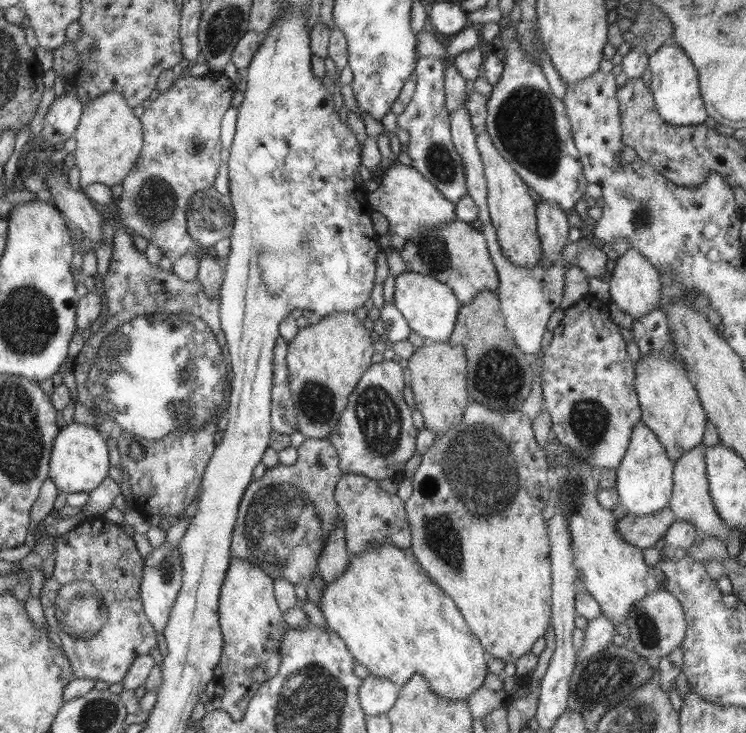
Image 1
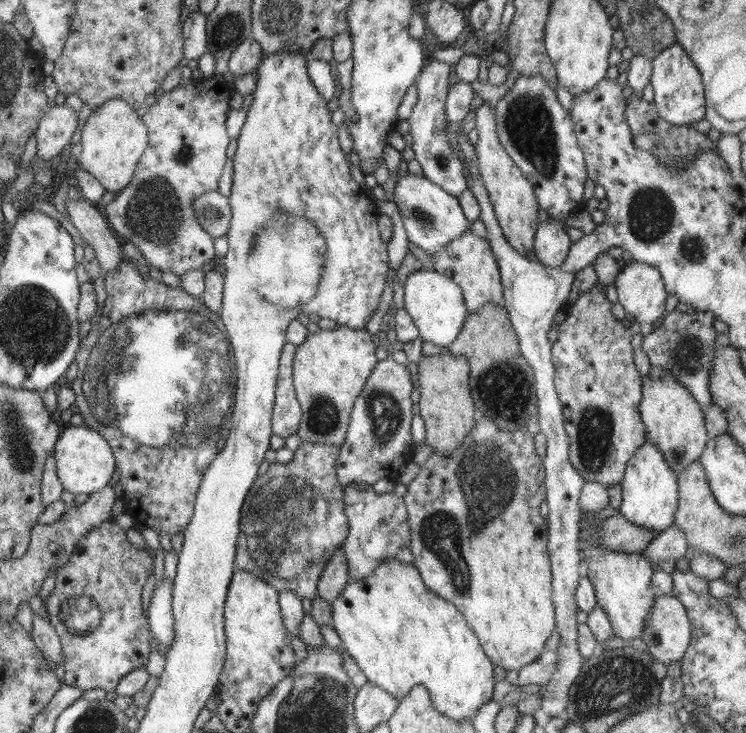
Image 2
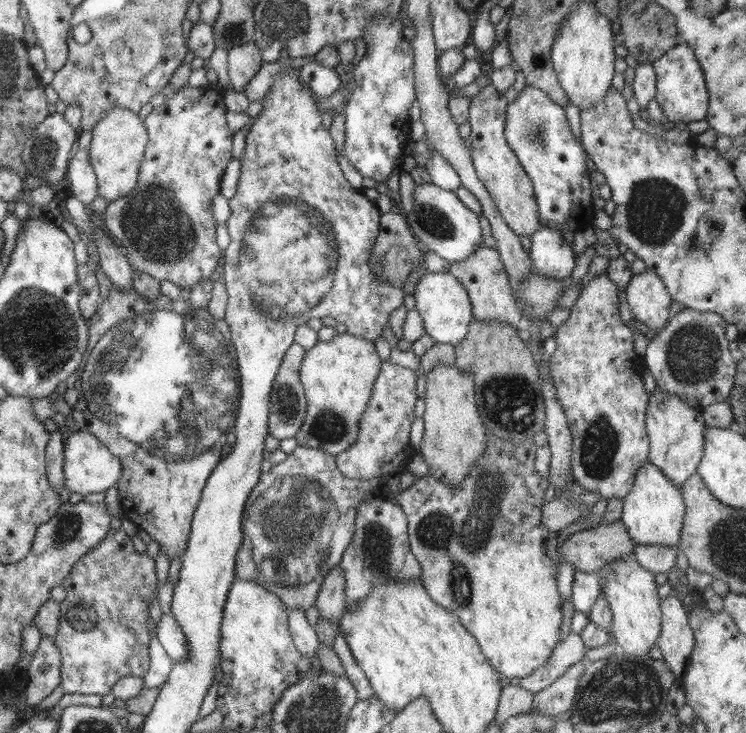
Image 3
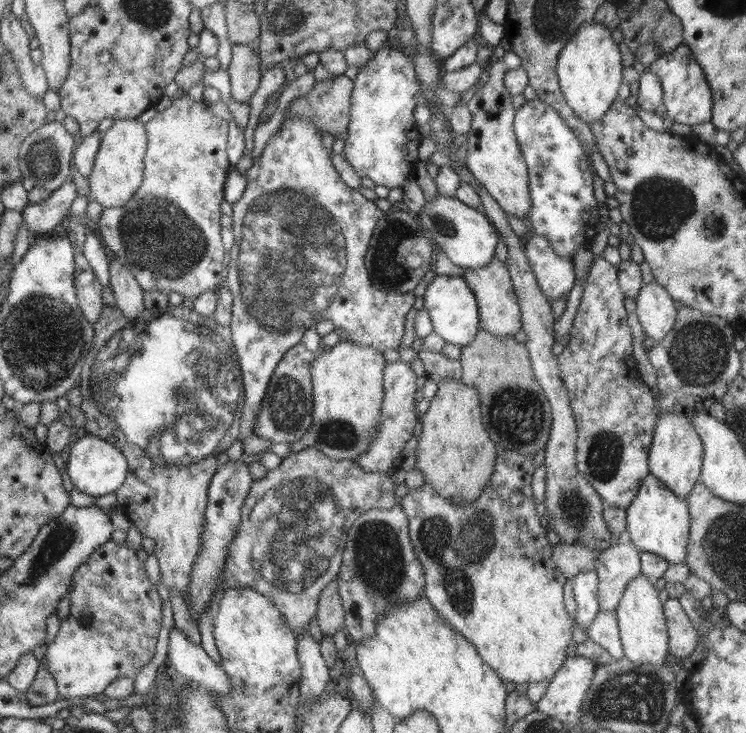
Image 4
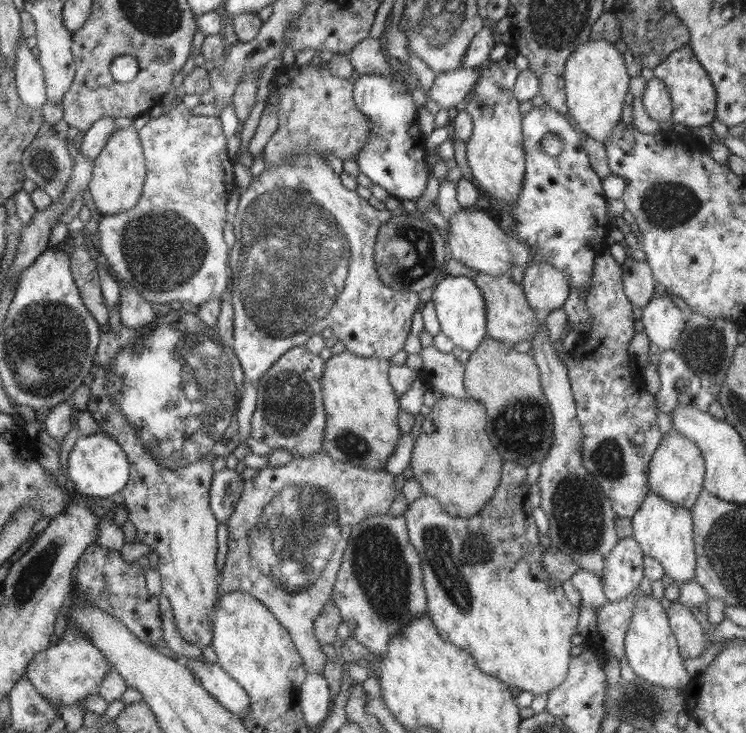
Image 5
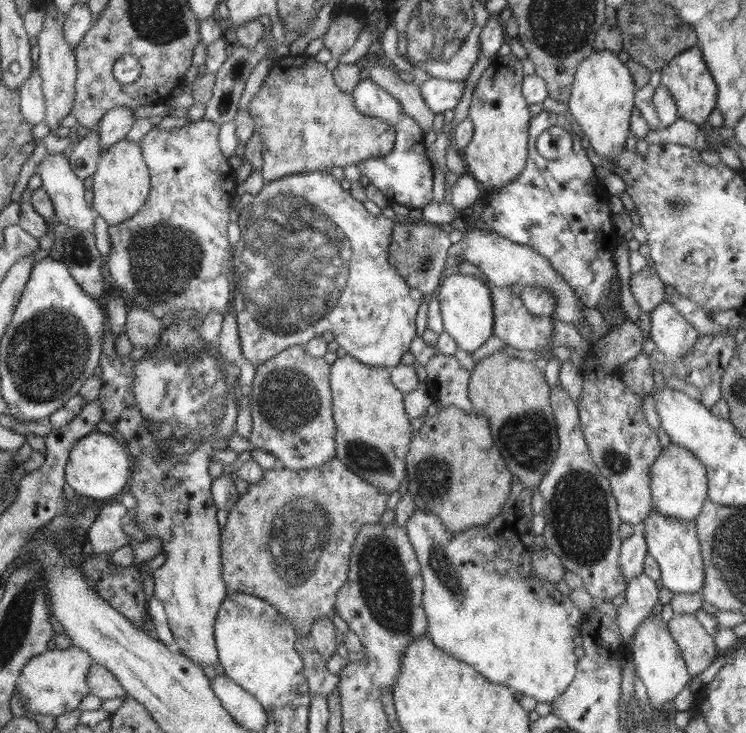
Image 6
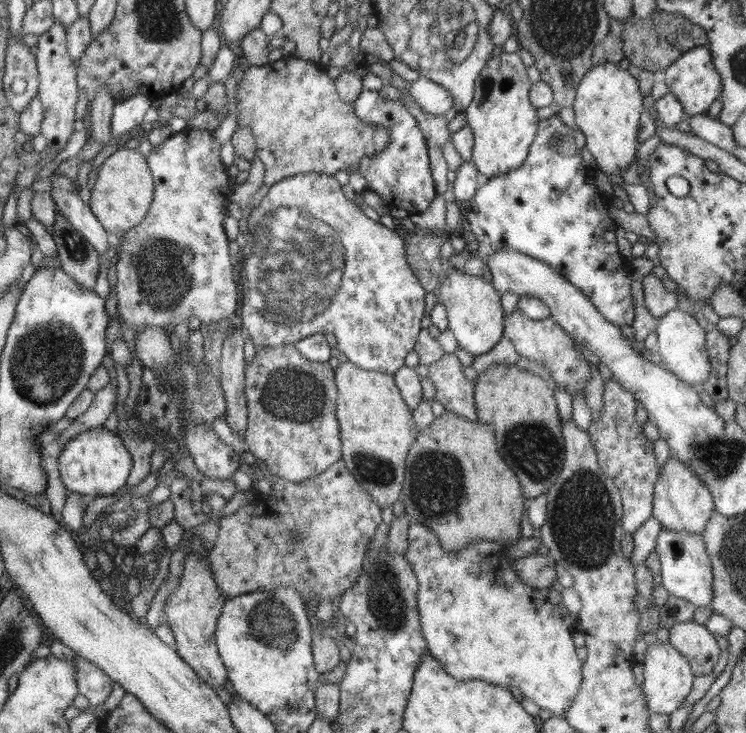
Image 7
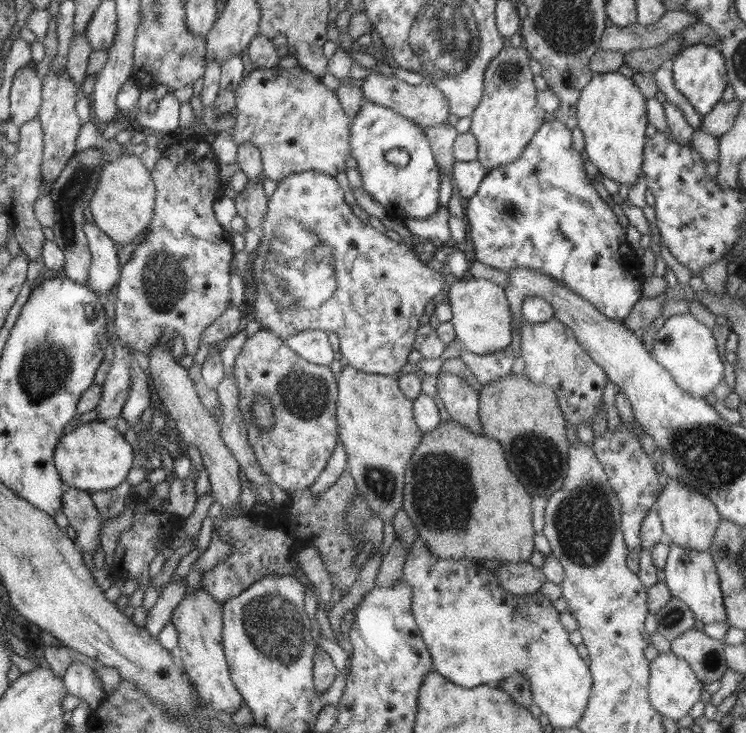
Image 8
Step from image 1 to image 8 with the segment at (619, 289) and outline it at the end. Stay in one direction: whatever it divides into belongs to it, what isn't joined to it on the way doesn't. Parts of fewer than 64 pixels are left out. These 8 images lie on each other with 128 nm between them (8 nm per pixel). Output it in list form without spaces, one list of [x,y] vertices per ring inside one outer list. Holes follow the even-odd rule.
[[[680,314],[668,318],[655,334],[652,356],[661,364],[688,394],[704,399],[721,382],[724,365],[717,351],[716,339],[708,328],[690,314]]]

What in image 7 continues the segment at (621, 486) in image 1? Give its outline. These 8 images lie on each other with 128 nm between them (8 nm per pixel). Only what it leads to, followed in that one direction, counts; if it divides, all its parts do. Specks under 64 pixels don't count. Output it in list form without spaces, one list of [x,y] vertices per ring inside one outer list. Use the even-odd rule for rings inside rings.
[[[662,526],[656,539],[655,551],[661,564],[661,585],[672,595],[691,602],[695,607],[712,609],[713,572],[701,535],[686,531],[671,531]]]

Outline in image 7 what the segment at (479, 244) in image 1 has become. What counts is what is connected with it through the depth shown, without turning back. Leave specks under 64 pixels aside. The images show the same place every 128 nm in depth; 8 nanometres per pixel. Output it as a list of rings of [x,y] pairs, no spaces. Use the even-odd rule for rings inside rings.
[[[518,309],[505,316],[503,327],[503,336],[508,336],[520,356],[536,361],[537,366],[544,366],[548,369],[554,380],[551,385],[560,385],[571,396],[574,393],[584,394],[586,381],[590,378],[590,372],[592,372],[590,363],[577,350],[574,338],[563,328],[560,328],[551,317],[544,320],[531,320]]]

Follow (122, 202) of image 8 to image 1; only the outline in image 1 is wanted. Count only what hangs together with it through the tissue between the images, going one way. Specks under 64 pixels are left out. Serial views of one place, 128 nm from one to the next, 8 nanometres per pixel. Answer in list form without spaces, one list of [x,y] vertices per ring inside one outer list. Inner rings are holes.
[[[105,92],[83,106],[74,138],[76,149],[73,156],[80,173],[80,186],[85,188],[98,182],[111,188],[123,184],[139,159],[143,145],[142,123],[119,92]]]

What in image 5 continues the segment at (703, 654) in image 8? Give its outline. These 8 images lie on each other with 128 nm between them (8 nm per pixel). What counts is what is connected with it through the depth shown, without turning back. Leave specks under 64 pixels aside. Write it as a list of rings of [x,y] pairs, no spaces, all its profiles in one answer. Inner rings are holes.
[[[676,600],[668,608],[667,617],[683,660],[698,658],[706,652],[705,630],[690,609]]]

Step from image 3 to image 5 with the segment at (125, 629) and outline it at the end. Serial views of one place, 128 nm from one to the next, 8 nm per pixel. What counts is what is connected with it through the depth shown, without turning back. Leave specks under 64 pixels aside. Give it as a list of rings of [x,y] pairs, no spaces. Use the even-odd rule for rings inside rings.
[[[92,543],[79,558],[76,568],[78,594],[82,594],[85,604],[93,604],[102,612],[115,616],[147,646],[154,646],[162,638],[159,597],[146,589],[145,570],[138,562],[126,562],[118,551]],[[68,619],[66,631],[58,639],[58,643],[36,654],[28,664],[24,676],[34,686],[34,690],[55,708],[56,714],[60,714],[58,708],[76,705],[86,697],[97,694],[102,679],[106,677],[104,673],[111,669],[104,654],[92,644],[77,624]]]

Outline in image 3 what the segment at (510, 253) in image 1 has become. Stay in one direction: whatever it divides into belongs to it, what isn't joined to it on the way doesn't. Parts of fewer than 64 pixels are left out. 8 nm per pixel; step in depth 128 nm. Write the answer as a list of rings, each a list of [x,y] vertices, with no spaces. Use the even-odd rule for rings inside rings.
[[[494,85],[485,86],[478,95],[470,99],[467,120],[471,128],[470,154],[478,179],[488,190],[502,219],[518,237],[528,236],[530,238],[542,227],[539,223],[538,206],[532,182],[505,137],[508,103],[508,99]]]

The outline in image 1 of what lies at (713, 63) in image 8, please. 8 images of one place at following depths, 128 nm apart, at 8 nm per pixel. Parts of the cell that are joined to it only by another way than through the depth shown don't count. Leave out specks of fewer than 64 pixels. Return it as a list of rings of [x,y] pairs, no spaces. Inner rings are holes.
[[[673,42],[662,45],[655,53],[649,55],[649,69],[649,87],[657,111],[665,121],[680,126],[704,123],[708,115],[702,93],[699,91],[699,72],[683,48]]]

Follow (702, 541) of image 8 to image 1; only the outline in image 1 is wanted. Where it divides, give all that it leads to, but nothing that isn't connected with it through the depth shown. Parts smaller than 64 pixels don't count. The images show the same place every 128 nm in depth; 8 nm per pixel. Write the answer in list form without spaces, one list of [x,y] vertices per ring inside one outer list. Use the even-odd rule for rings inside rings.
[[[655,350],[642,355],[635,363],[634,388],[641,408],[641,421],[653,430],[668,459],[675,463],[686,452],[703,445],[708,423],[704,407],[688,372],[670,352]]]

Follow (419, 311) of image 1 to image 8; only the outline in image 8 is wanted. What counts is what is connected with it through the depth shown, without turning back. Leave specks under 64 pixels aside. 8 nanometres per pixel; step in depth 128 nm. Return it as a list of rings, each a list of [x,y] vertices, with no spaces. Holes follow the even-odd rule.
[[[478,278],[462,279],[452,285],[452,290],[446,292],[452,308],[452,327],[455,338],[461,342],[464,353],[489,355],[504,350],[512,342],[512,314],[504,288],[491,280]]]

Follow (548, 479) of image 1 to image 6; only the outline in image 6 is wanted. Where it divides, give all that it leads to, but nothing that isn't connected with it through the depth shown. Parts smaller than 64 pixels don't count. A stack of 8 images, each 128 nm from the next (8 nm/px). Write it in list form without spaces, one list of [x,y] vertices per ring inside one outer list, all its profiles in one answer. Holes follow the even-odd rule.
[[[513,474],[511,491],[501,513],[486,524],[476,525],[464,529],[462,532],[449,533],[435,514],[415,509],[415,513],[407,520],[405,529],[409,536],[409,541],[415,550],[417,561],[420,563],[423,578],[422,608],[425,610],[428,619],[427,635],[432,639],[436,648],[444,650],[444,652],[448,653],[448,656],[452,656],[452,659],[472,666],[474,670],[478,671],[480,676],[494,684],[502,684],[502,686],[506,686],[514,693],[521,692],[522,695],[530,696],[530,698],[534,698],[537,702],[552,704],[560,694],[564,694],[567,691],[568,686],[572,684],[572,680],[576,676],[576,664],[578,664],[579,659],[574,654],[574,649],[576,648],[574,646],[574,637],[581,634],[584,625],[584,614],[570,601],[568,594],[560,593],[556,589],[555,583],[541,579],[534,572],[531,554],[538,549],[538,546],[535,545],[534,534],[530,530],[531,522],[523,517],[522,507],[516,503],[522,494],[526,494],[525,486]]]

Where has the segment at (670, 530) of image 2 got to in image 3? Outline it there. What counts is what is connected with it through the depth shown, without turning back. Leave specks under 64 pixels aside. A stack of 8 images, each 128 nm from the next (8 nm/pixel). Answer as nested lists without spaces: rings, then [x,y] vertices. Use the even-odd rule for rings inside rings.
[[[641,544],[635,545],[631,557],[636,559],[642,568],[653,572],[655,575],[662,574],[676,568],[676,555],[678,547],[663,544]]]

